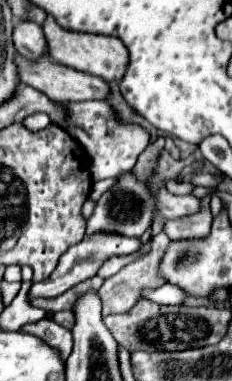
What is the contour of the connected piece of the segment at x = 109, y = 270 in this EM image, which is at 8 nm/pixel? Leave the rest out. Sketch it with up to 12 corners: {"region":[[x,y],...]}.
{"region":[[138,254],[126,258],[110,258],[98,270],[100,278],[114,276],[124,264],[138,258]]}

